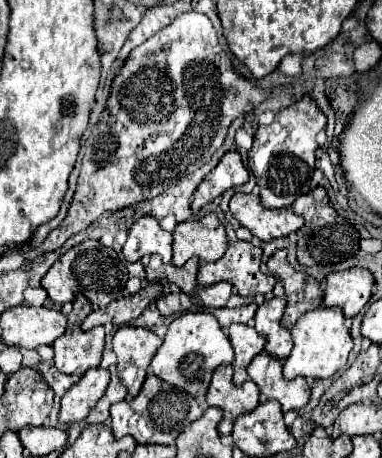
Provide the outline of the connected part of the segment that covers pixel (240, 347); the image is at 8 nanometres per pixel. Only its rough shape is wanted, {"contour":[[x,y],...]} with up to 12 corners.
{"contour":[[230,325],[236,353],[234,383],[248,379],[246,367],[264,349],[264,337],[248,325]]}

